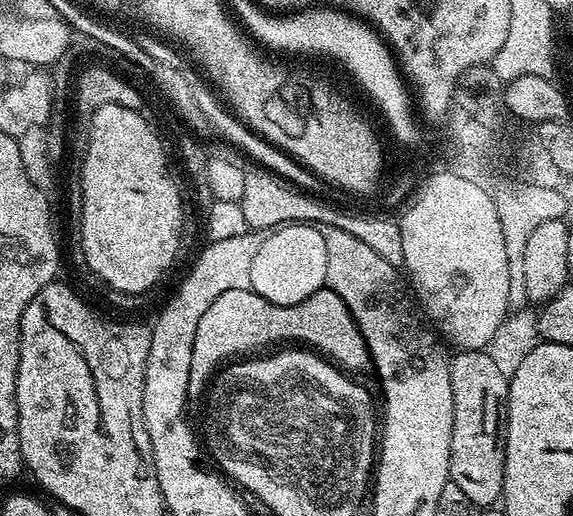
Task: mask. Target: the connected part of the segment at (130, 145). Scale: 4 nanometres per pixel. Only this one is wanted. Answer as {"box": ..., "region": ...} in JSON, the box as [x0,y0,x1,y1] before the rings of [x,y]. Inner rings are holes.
{"box":[78,105,184,295],"region":[[[108,105],[96,110],[96,125],[94,126],[94,143],[90,146],[88,153],[88,165],[84,180],[86,180],[86,196],[81,203],[81,219],[78,224],[80,236],[78,242],[81,251],[85,253],[85,261],[94,275],[101,278],[108,289],[117,289],[120,293],[135,293],[143,295],[147,289],[152,289],[160,281],[160,276],[172,265],[176,252],[180,249],[180,232],[184,229],[184,201],[180,198],[180,189],[176,186],[174,178],[168,174],[168,157],[164,154],[164,145],[160,137],[148,126],[146,118],[142,113],[134,109],[124,109],[122,106]]]}

